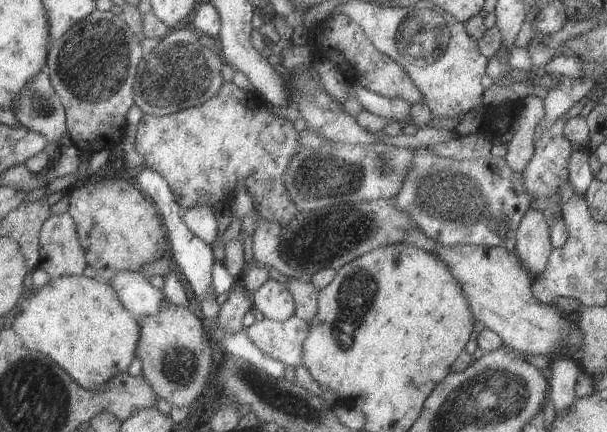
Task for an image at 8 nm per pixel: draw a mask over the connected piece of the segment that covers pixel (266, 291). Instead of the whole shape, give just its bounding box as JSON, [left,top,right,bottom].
[251,279,295,321]

